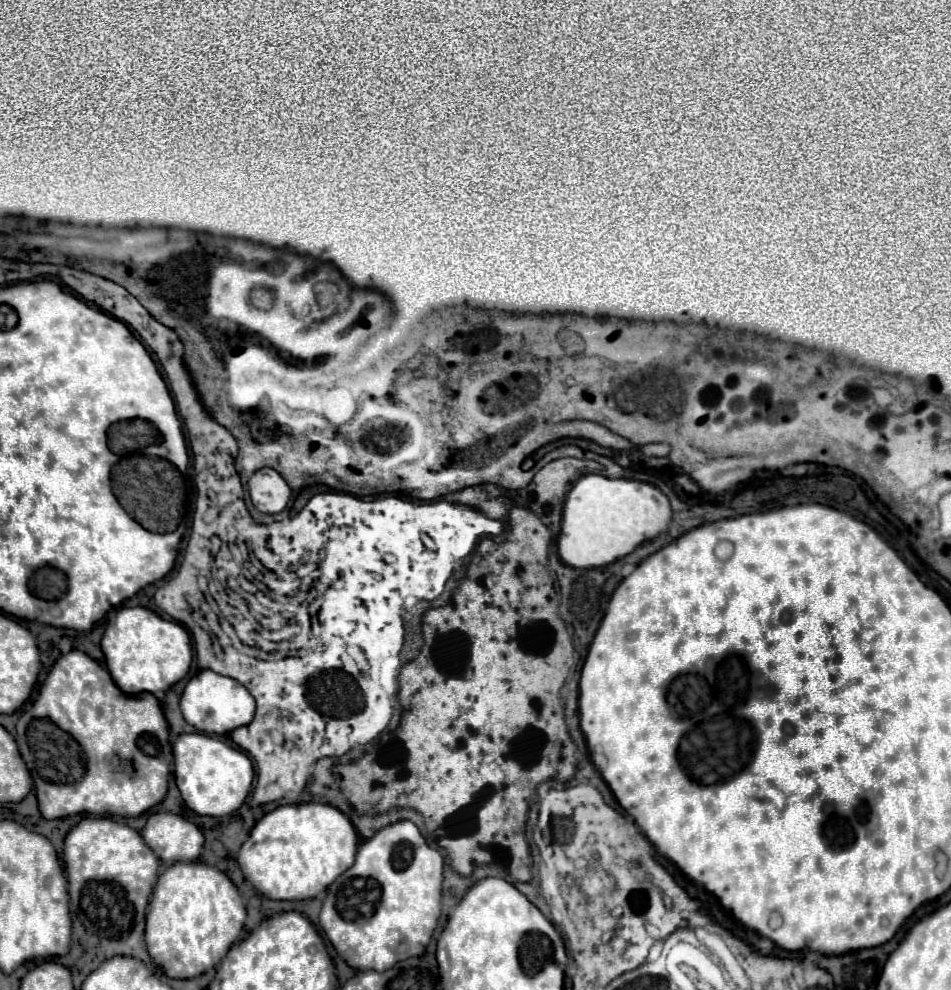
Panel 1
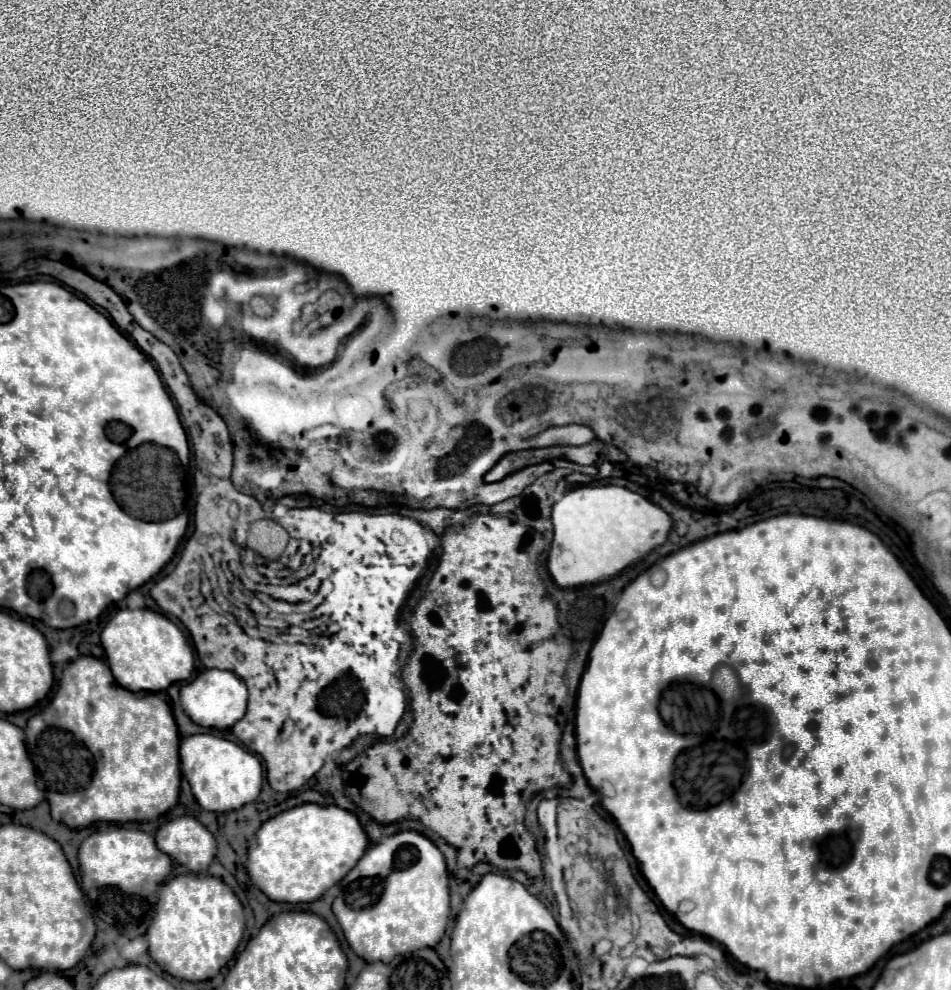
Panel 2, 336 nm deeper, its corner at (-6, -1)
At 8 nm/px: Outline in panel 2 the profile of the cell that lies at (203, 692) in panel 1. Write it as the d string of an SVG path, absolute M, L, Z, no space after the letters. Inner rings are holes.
M204 669L196 679L192 679L180 689L180 703L186 715L196 725L230 729L236 721L244 717L248 705L248 691L246 691L246 683L236 673L220 671L220 669Z

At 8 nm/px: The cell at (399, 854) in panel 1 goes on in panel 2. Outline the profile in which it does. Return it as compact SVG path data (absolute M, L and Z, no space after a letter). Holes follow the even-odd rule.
M416 831L394 833L371 845L358 865L340 881L340 895L334 899L332 911L352 951L366 961L390 963L396 955L414 953L420 947L436 947L450 917L449 875L444 855L430 839Z

